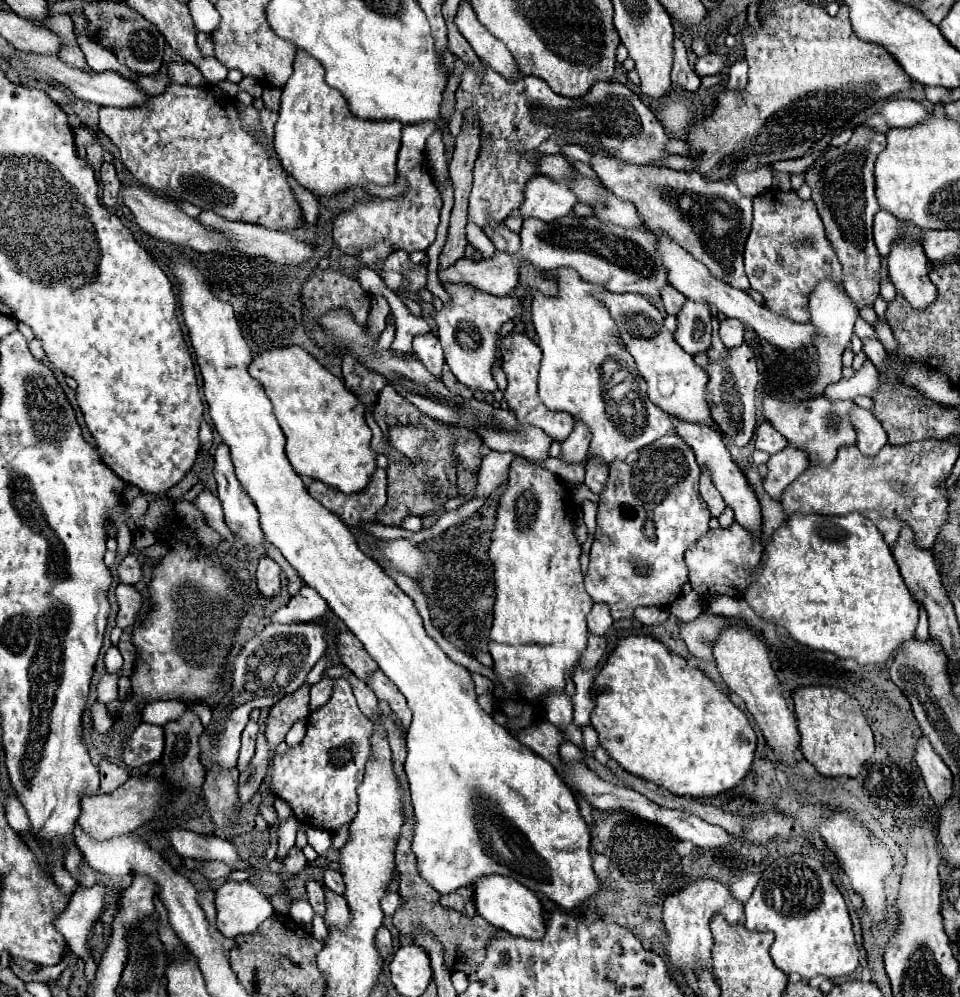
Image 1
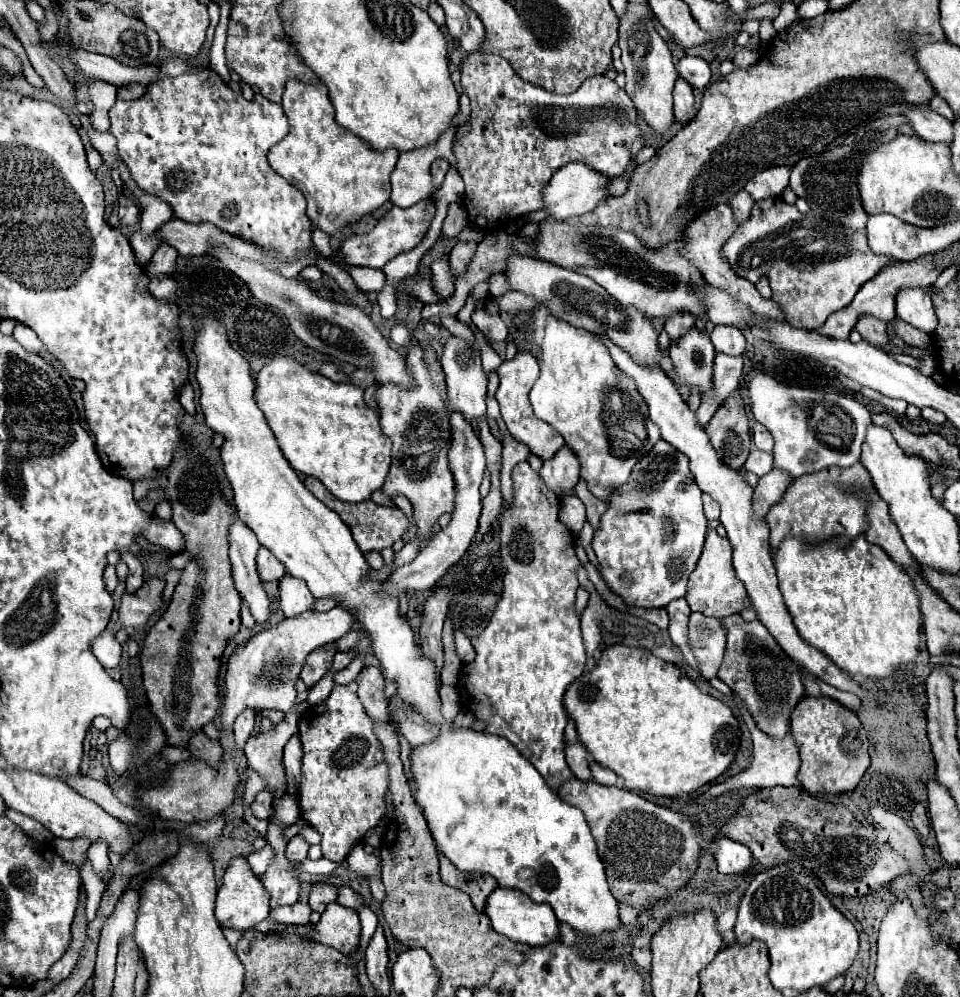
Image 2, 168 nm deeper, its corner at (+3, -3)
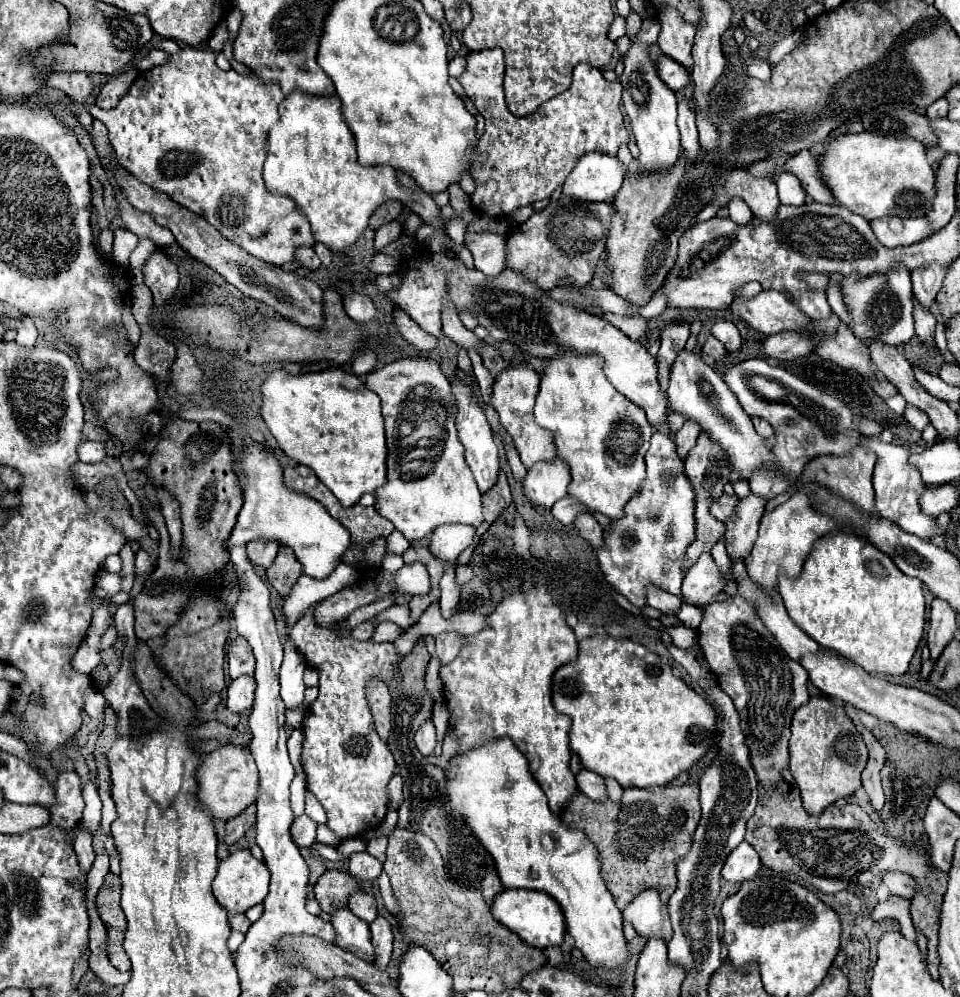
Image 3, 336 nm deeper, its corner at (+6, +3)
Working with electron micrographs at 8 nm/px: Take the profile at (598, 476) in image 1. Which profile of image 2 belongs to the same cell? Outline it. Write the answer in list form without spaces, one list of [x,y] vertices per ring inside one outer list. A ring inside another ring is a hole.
[[[579,479],[577,487],[575,487],[575,495],[583,501],[583,505],[587,507],[587,521],[597,529],[599,527],[599,519],[607,509],[607,503],[603,503],[601,499],[597,499],[589,489],[587,483],[583,479]]]

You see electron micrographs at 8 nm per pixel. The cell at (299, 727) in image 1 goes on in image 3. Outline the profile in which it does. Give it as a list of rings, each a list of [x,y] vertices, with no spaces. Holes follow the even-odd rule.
[[[296,775],[290,785],[290,801],[292,801],[292,815],[298,819],[298,815],[304,813],[304,777]]]

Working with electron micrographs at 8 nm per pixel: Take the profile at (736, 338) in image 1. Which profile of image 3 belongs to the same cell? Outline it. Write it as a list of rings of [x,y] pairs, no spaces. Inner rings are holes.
[[[716,321],[712,327],[712,335],[726,347],[728,353],[740,349],[740,345],[742,345],[740,333],[732,321]]]

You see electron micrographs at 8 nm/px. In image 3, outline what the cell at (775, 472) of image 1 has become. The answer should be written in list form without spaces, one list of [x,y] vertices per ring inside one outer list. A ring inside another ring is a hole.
[[[748,495],[740,499],[734,517],[726,523],[726,551],[732,561],[746,559],[758,533],[760,519],[764,515],[766,501],[758,501],[758,497]]]

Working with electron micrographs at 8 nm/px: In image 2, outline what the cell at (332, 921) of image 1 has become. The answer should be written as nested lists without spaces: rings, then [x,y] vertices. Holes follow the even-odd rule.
[[[329,903],[321,913],[321,921],[313,925],[313,939],[341,951],[343,955],[349,955],[355,949],[359,935],[361,925],[357,911],[339,903]]]

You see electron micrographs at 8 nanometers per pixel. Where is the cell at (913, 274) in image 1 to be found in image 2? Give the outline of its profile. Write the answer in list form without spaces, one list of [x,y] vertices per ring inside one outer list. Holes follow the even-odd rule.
[[[907,287],[905,291],[897,293],[897,317],[901,317],[903,321],[911,323],[913,327],[925,331],[925,333],[933,333],[937,327],[937,317],[933,311],[933,301],[929,291],[925,289],[917,289],[917,287]]]

